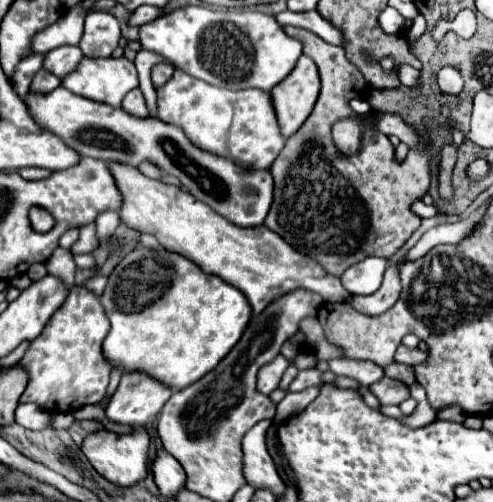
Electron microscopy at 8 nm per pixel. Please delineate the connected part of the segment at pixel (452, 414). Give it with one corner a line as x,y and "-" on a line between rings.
448,406
448,408
442,408
440,412
438,412
438,418
440,420
452,420
452,422
464,422
466,420
466,414
462,412
462,408
460,406

